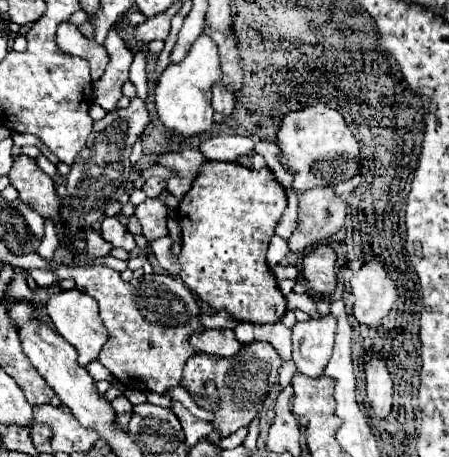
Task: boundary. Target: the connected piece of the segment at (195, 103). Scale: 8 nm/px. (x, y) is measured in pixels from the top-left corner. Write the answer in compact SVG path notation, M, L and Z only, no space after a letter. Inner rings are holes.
M201 35L193 43L193 49L187 53L187 57L177 65L169 65L159 77L159 83L155 87L155 107L159 121L167 129L183 137L211 131L215 113L211 107L211 87L213 83L219 81L219 77L221 69L219 69L217 45L209 35Z

